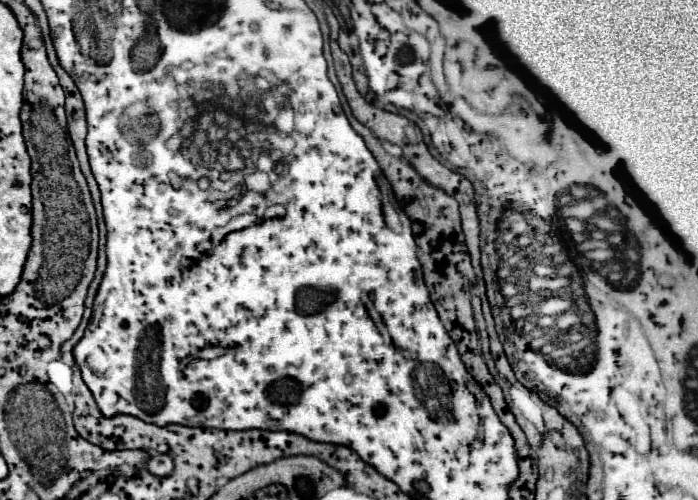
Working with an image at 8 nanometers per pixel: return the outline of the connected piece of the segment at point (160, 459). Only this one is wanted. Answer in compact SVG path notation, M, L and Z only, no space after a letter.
M156 454L156 456L152 456L152 458L146 462L146 466L148 466L148 470L150 470L154 476L168 476L168 474L172 474L172 468L174 468L172 458L170 458L168 454Z

